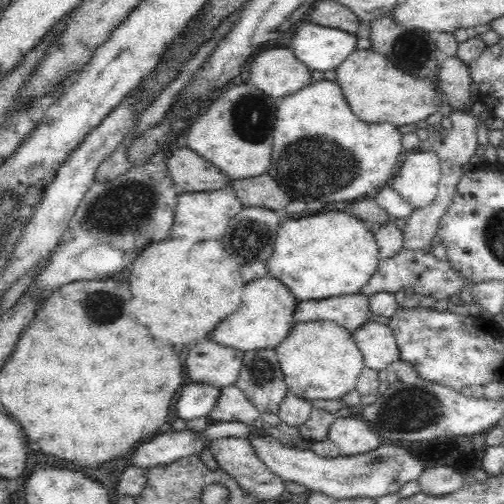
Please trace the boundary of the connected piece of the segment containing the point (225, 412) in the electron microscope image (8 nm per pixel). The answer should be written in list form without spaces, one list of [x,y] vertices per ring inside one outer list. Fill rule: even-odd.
[[[234,384],[221,389],[218,401],[210,411],[209,419],[213,422],[238,421],[250,424],[250,422],[259,420],[260,415],[258,409]]]

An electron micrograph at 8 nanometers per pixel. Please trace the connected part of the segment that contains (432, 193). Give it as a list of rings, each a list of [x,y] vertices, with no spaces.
[[[434,149],[431,152],[414,150],[411,153],[406,153],[401,161],[400,168],[389,181],[389,186],[406,203],[410,203],[413,209],[428,206],[438,195],[438,184],[441,178],[440,158]]]

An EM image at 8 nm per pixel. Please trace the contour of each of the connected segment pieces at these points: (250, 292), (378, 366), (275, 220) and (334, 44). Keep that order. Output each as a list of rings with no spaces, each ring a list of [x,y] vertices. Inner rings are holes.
[[[269,274],[251,280],[243,288],[238,310],[230,314],[226,320],[222,320],[214,328],[214,332],[210,332],[210,340],[242,352],[275,349],[295,325],[293,314],[298,301],[282,282]]]
[[[368,321],[352,332],[352,336],[363,354],[366,367],[380,371],[399,360],[398,343],[388,325]]]
[[[243,207],[218,240],[238,264],[266,263],[273,254],[275,236],[283,216],[264,207]]]
[[[311,22],[298,24],[290,48],[311,71],[335,70],[356,48],[355,34]]]

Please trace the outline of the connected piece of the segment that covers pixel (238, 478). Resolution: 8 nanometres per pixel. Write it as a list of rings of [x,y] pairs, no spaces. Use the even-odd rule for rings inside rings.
[[[214,438],[210,441],[208,449],[212,452],[218,466],[225,470],[246,491],[246,494],[262,501],[278,500],[282,496],[282,492],[286,490],[284,480],[266,468],[247,438]]]

